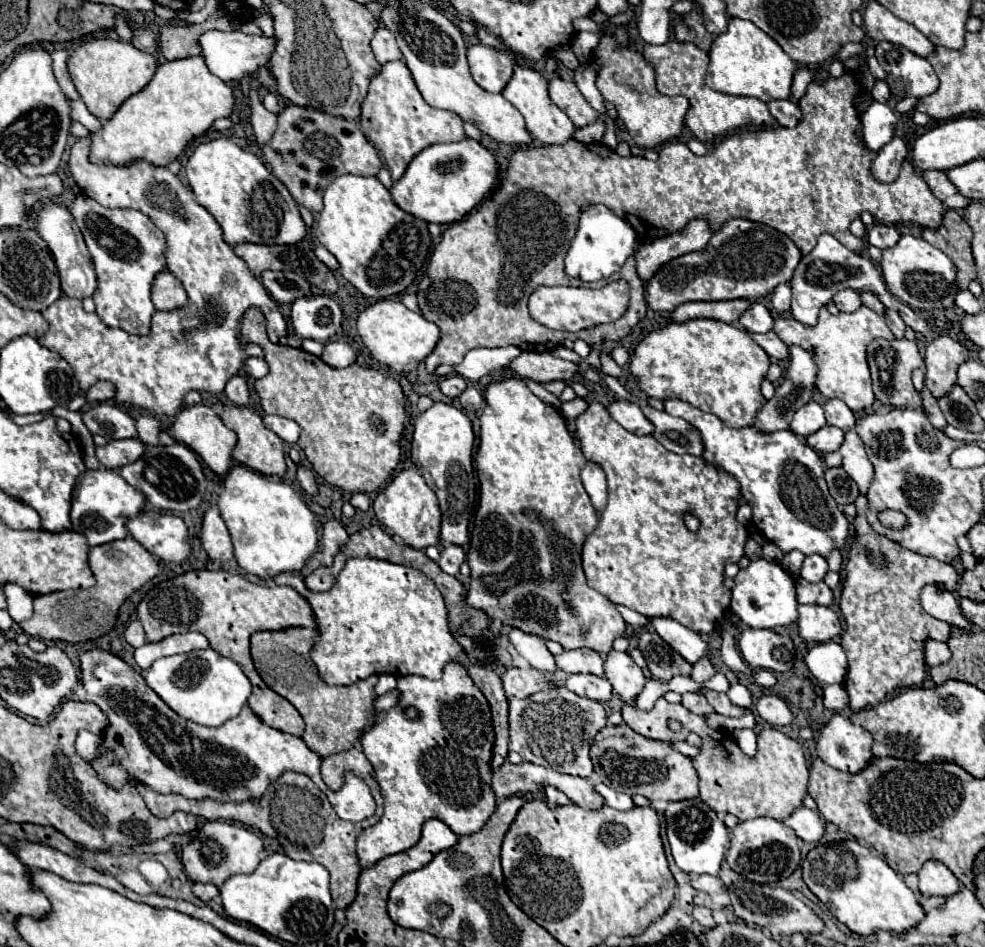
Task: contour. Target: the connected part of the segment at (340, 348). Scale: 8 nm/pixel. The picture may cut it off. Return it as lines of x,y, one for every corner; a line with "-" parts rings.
331,342
331,344
325,344
325,352
323,352
321,360
327,362
329,366
345,368
345,366
355,364
357,352
347,342

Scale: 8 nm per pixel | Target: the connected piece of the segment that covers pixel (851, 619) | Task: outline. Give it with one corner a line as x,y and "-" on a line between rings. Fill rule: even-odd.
861,496
855,500
855,506
857,506
857,518
855,518
857,538
849,550
849,562
845,566
845,580
843,580
843,592
841,592
839,606
843,612
845,624
847,624
847,630
841,636
841,646
849,660
847,678
845,678
843,686
849,692
851,710
857,712
867,706
875,706
875,704
883,702
897,688
921,686
925,682
925,678
927,678
927,666
923,660
925,640
933,638
939,642
947,642
951,626
947,622
941,622
941,620
925,614
925,610
921,608
921,602
919,602
919,592
925,584
937,584
937,586
943,586
945,590
955,590
959,576
951,564
905,550
897,542
877,534
869,526
869,522
865,518
865,510
861,510

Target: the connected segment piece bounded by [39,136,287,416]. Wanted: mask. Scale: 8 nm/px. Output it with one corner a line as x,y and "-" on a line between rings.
89,136
79,138
71,148
69,174
73,176
77,186
105,208
133,208
151,218
151,222
165,234
165,264
167,270
181,280
187,292
187,304
179,310
156,310
151,322
151,332
147,336
133,336
121,328
105,326
95,312
83,310
81,300
61,296
57,302
53,302
53,306
41,312
43,318
49,322
49,330
39,338
39,342
71,364
81,390
89,390
95,382
107,380
115,384
115,404
131,404
155,416
175,416
187,392
207,390
219,394
223,392
227,380
243,368
243,362
247,358
263,358
261,348
257,348
255,344
243,346
241,336
237,334
237,326
251,306
259,306
261,314
265,316
267,336
271,342
279,342
279,338
287,334
287,322
281,316
277,302
267,294
263,284
257,278
253,278
243,258
239,258
233,252
233,248
223,240
223,232
217,220
201,204
195,202
193,192
187,186
183,186
183,182
175,174
171,174
167,168
159,168
143,160
133,162
131,166
99,166
91,164
87,156

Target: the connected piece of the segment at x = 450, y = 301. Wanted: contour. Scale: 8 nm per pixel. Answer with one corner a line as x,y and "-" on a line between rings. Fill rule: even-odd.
849,72
843,74
841,78
829,78
829,80
825,80
825,82
811,82
811,84
807,86
803,98
801,98
803,120
799,122
799,126
795,126
795,128
769,128
769,130
767,130
767,128
765,128
765,130
741,130
741,134
733,134
731,138
725,138
725,140
717,142
717,144
713,146
713,150
711,150
709,154
705,154
705,156
697,156
697,154
693,154
683,142
677,142
677,140
663,144
661,150
659,150
659,160
655,160
655,162
651,162
651,160
647,160
647,158
641,158
641,156
627,156
627,158
623,158
623,156
619,156
615,150
611,150
609,146
605,146
605,144
601,144
601,142
597,142
597,144
583,144
583,142
577,142
577,140
573,140
573,138
567,140
567,142
561,144
561,146
537,146
537,148
517,150
517,152
509,158
509,168
507,168
507,174
505,174
505,178
501,180
499,188
497,188
497,190
483,202
483,212
481,212
479,208
477,208
477,210
471,210
471,212
467,214
465,220
461,220
459,224
451,224
451,226
443,232
441,242
439,242
439,244
435,246
435,250
433,250
433,256
431,256
431,262
429,262
429,268
427,268
427,274
425,274
425,278
419,282
417,298
419,298
421,314
423,314
427,320
435,322
435,324
441,328
441,340
439,340
437,348
433,350
433,354
429,354
429,356
425,358
425,368
427,368
427,372
433,372
439,364
461,364
463,358
465,358
465,354
467,354
469,350
473,350
473,348
517,346
517,348
521,348
521,350
533,350
533,352
543,352
543,350
545,350
545,352
551,352
551,350
553,350
557,344
561,344
565,338
569,338
569,340
573,340
573,342
575,342
575,340
585,340
589,346
601,344
601,342
605,342
605,340
621,340
621,338
625,338
625,336
629,334
629,330
631,330
639,320
645,318
645,310
647,310
647,308
645,308
645,298
643,298
645,292
641,292
641,280
637,278
637,272
635,272
635,258
633,258
633,256
629,256
627,262
625,262
625,266
621,266
621,270
615,272
613,276
609,276
607,280
600,280
593,283
581,282
581,280
571,278
571,276
565,274
565,266
563,266
565,252
569,250
569,246
571,246
571,242
573,242
573,238
575,238
575,234
577,234
577,218
579,218
581,210
583,210
585,206
589,206
589,204
605,204
605,206
609,206
609,210
613,210
613,214
617,214
619,218
625,218
625,220
633,226
633,230
635,230
637,236
639,236
639,242
643,242
643,244
645,244
645,242
651,242
653,238
657,238
657,236
661,236
661,234
667,236
667,234
673,234
673,232
679,232
679,230
685,228
685,224
687,224
689,220
695,220
695,218
703,218
703,220
707,220
707,224
709,224
711,230
719,230
719,228
721,228
727,220
731,220
731,218
745,218
745,220
751,220
751,222
767,224
767,226
771,226
771,228
783,232
785,236
789,236
789,238
797,244
797,248
801,250
801,254
809,254
809,252
815,248
817,238
819,238
823,232
829,232
829,234
835,236
843,246
847,246
847,248
853,250
853,252
861,254
864,248
864,241
862,238
854,236
850,232
849,227
855,218
859,218
859,214
861,214
863,210
867,210
869,214
873,214
873,218
879,220
879,222
913,222
913,224
919,224
919,226
925,226
925,228
937,228
937,226
941,224
941,218
943,218
943,212
945,212
943,202
937,200
937,198
933,196
933,192
931,192
929,186
923,182
923,178
913,170
913,164
911,164
910,159
905,159
903,166
901,166
901,172
899,172
899,178
897,178
893,184
881,184
881,182
873,180
873,176
871,176
871,172
869,172
869,166
871,166
871,160
875,158
875,152
867,152
867,150
863,148
861,140
859,140
859,134
857,134
859,124
861,124
861,122
859,122
859,112
857,112
855,106
853,106
853,98
861,92
861,88
859,88
857,82
859,82
859,78
857,78
855,74
849,74
-
809,154
813,154
813,160
807,158
-
613,280
627,280
629,286
631,286
631,308
629,308
619,320
615,320
615,322
599,324
599,326
595,326
595,328
591,328
591,330
581,330
581,332
557,332
557,330
549,330
549,328
541,326
539,322
535,322
535,320
529,316
527,300
529,300
529,296
533,294
533,290
535,290
537,286
575,286
595,289
601,288
609,284
609,282
613,282

